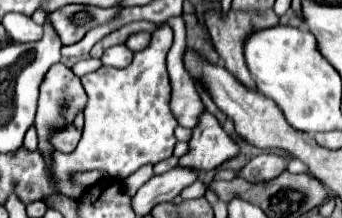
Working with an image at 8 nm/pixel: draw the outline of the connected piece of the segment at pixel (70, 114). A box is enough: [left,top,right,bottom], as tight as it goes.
[34,64,88,190]

